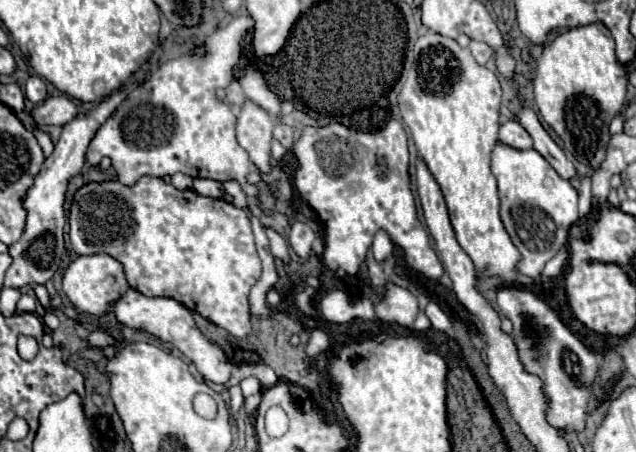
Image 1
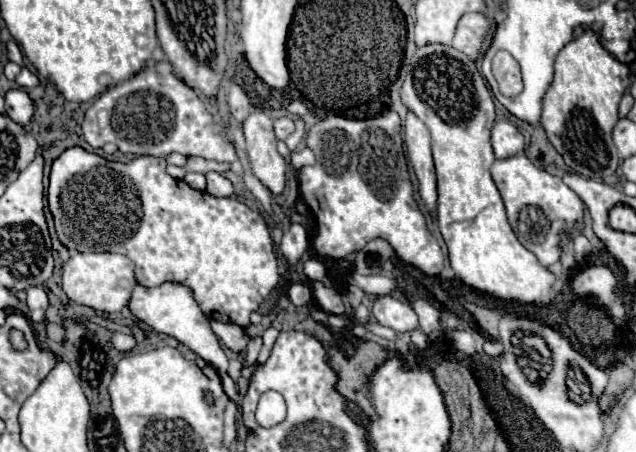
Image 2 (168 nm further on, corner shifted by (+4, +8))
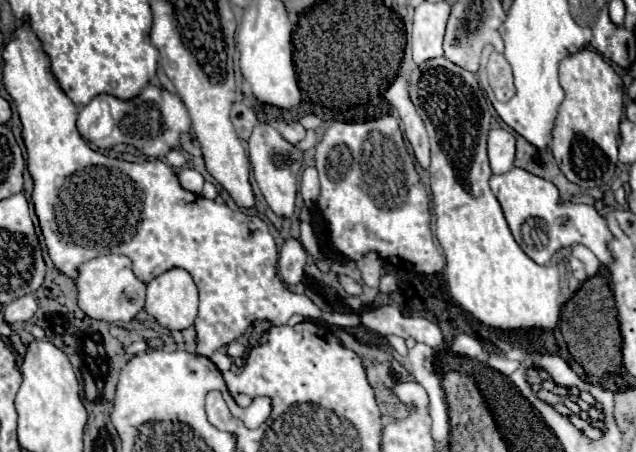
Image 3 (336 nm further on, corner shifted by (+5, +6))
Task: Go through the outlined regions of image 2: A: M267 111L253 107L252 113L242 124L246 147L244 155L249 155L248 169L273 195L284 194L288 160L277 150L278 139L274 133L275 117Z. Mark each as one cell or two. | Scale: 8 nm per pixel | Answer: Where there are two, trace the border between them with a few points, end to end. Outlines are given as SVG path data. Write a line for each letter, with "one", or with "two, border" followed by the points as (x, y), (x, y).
A: one

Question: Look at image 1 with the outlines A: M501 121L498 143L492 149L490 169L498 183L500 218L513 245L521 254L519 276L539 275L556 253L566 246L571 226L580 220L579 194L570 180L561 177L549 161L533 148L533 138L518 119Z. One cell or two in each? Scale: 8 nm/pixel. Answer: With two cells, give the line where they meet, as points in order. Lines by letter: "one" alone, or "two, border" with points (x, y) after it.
A: two, border (498, 142), (503, 142), (516, 148), (532, 148)

